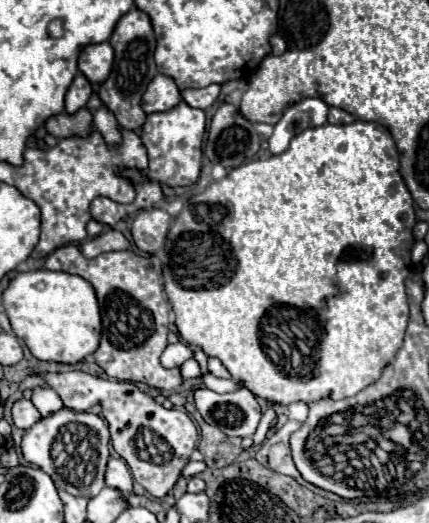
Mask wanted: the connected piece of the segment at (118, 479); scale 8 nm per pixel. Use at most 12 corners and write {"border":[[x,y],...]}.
{"border":[[110,458],[106,486],[130,494],[132,474],[122,458]]}

